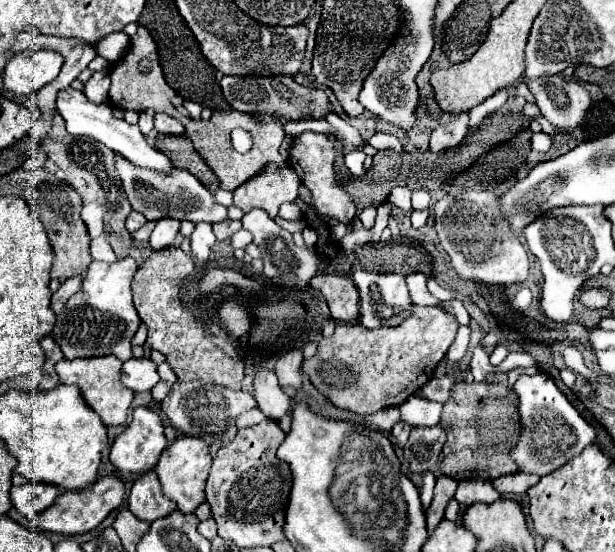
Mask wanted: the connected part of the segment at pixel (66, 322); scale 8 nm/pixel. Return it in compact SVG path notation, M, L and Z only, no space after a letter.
M132 257L118 259L110 265L102 261L90 263L82 281L82 289L72 295L64 311L56 315L56 327L52 331L52 337L60 345L66 359L104 355L116 355L122 361L132 359L132 339L142 325L140 315L132 303L130 287L136 269L138 263Z

